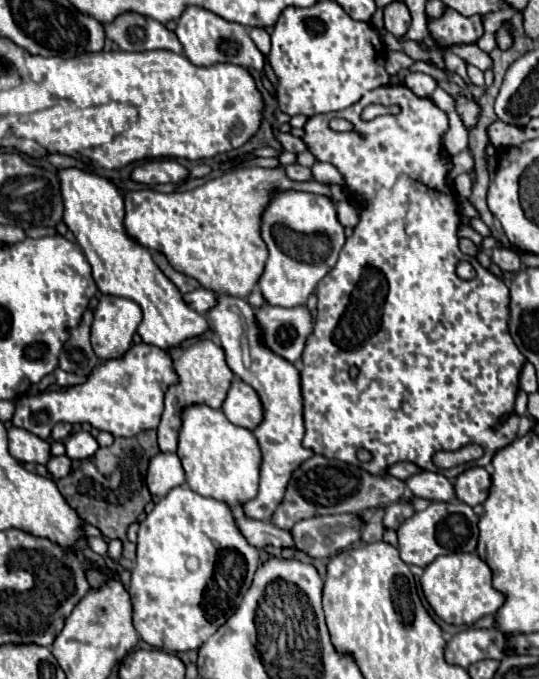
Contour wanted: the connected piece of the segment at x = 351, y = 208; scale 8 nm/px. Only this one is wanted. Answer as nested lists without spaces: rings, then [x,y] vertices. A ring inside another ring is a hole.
[[[342,200],[342,202],[336,202],[336,212],[338,212],[338,220],[344,228],[354,228],[358,218],[360,218],[360,212],[358,212],[358,206],[348,202],[348,200]]]

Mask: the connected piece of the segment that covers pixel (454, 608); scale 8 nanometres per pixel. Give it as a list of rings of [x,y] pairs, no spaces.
[[[476,552],[448,554],[448,556],[436,558],[424,568],[420,584],[436,616],[454,626],[462,626],[462,624],[472,626],[478,618],[494,614],[504,604],[504,596],[492,588],[492,572],[488,564],[480,560]]]

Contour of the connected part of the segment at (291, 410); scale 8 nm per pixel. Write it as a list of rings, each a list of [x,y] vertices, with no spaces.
[[[220,296],[216,298],[216,306],[208,310],[208,320],[212,330],[216,330],[220,338],[220,346],[226,354],[226,362],[230,370],[250,384],[264,406],[264,422],[254,430],[254,436],[262,448],[262,466],[260,466],[260,490],[258,496],[244,504],[244,514],[256,520],[270,520],[276,506],[282,502],[286,484],[290,480],[290,472],[296,470],[304,460],[314,456],[312,450],[302,446],[304,436],[304,420],[302,420],[302,394],[300,394],[300,372],[298,368],[272,354],[264,342],[260,342],[260,326],[256,326],[254,308],[234,296]]]

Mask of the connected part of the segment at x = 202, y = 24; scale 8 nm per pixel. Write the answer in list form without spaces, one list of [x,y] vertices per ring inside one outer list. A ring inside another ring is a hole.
[[[188,6],[184,10],[184,14],[178,18],[176,36],[184,46],[184,56],[192,64],[212,66],[216,62],[230,62],[230,64],[236,64],[236,66],[242,66],[242,68],[254,68],[254,70],[260,72],[264,88],[274,96],[274,86],[264,74],[264,54],[252,42],[246,26],[236,24],[236,22],[228,22],[228,20],[216,16],[210,10],[204,10],[204,8],[198,8],[198,6]]]

